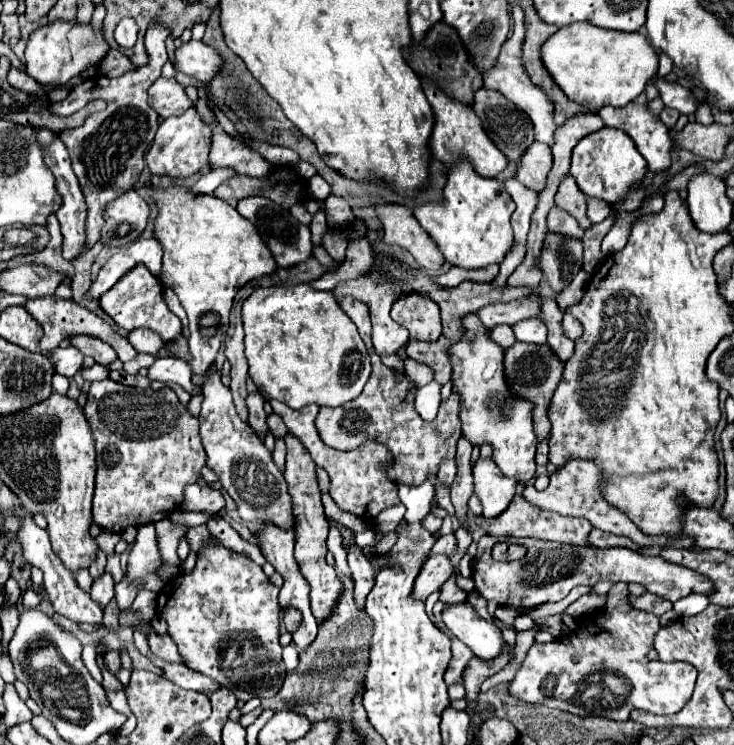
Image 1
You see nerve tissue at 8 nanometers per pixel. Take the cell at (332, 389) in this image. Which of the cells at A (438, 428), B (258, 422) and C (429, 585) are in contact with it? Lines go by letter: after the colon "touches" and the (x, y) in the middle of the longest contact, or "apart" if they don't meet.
A: touches (366, 349)
B: touches (261, 395)
C: apart

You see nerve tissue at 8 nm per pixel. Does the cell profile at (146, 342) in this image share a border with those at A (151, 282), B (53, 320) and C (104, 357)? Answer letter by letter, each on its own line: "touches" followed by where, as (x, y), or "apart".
A: touches (150, 329)
B: touches (130, 343)
C: apart

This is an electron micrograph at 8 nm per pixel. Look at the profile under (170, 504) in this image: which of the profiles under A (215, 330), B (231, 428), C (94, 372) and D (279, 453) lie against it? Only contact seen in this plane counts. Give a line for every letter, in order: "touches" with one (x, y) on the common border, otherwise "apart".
A: apart
B: touches (201, 441)
C: touches (99, 379)
D: apart

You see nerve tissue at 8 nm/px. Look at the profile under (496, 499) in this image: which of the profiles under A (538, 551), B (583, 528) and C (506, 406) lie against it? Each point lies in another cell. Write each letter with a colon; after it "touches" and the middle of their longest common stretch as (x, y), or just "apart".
A: apart
B: touches (500, 514)
C: touches (503, 472)

